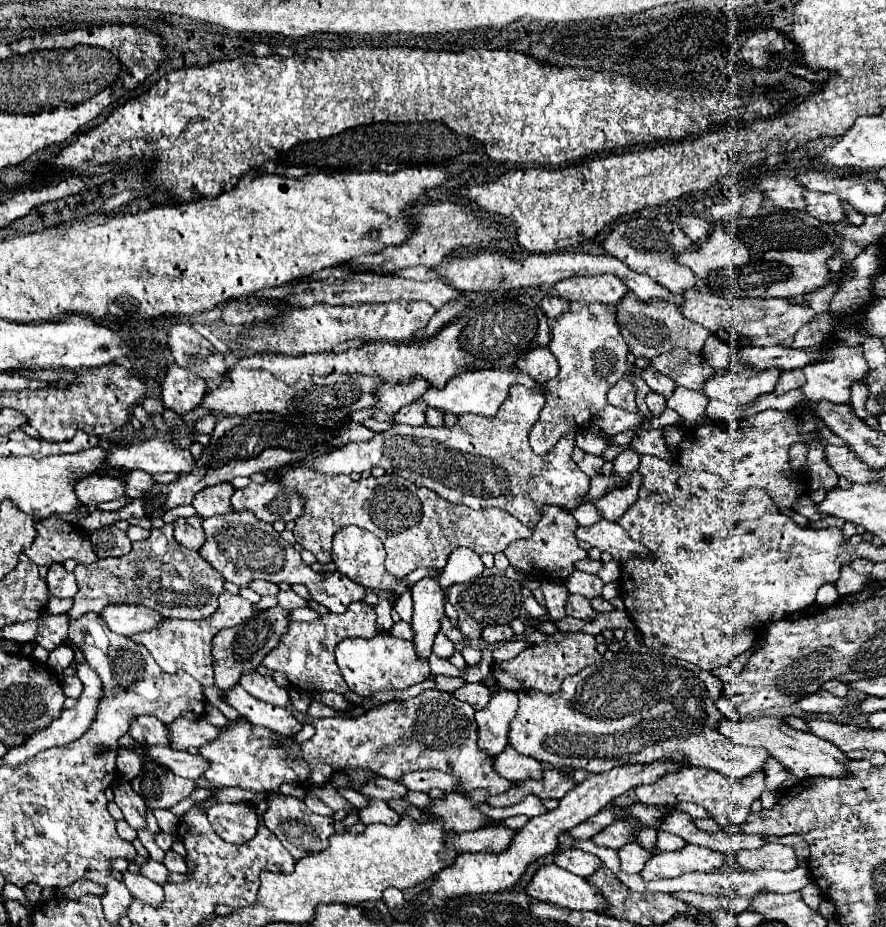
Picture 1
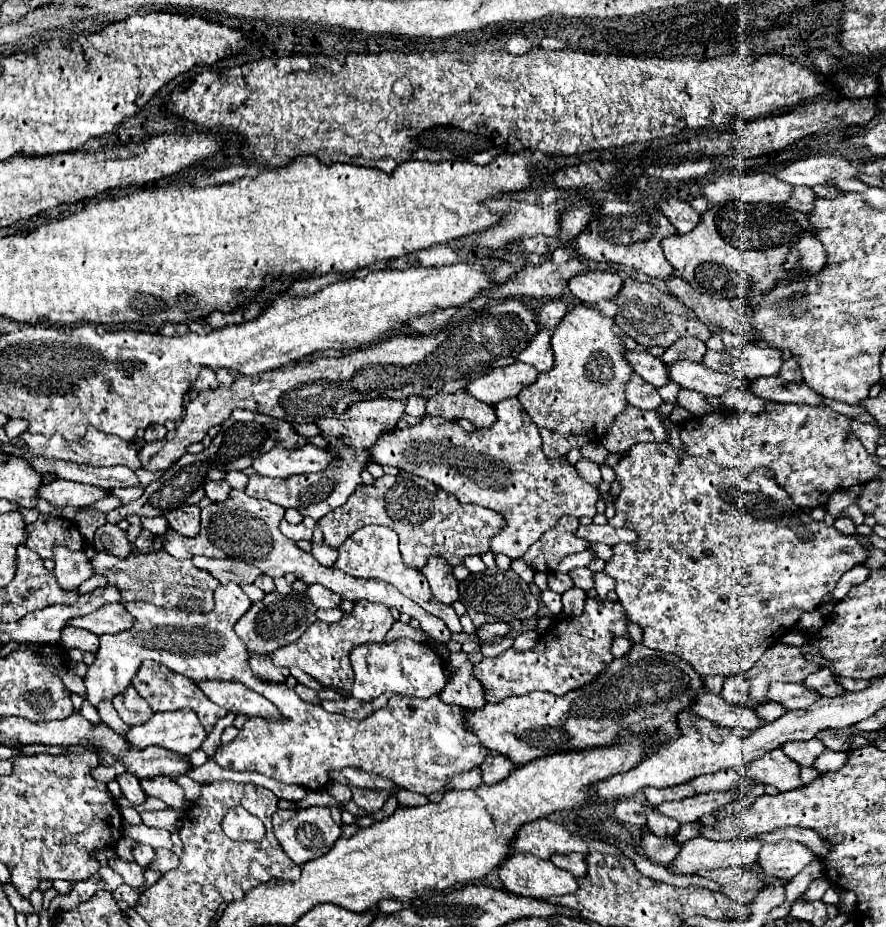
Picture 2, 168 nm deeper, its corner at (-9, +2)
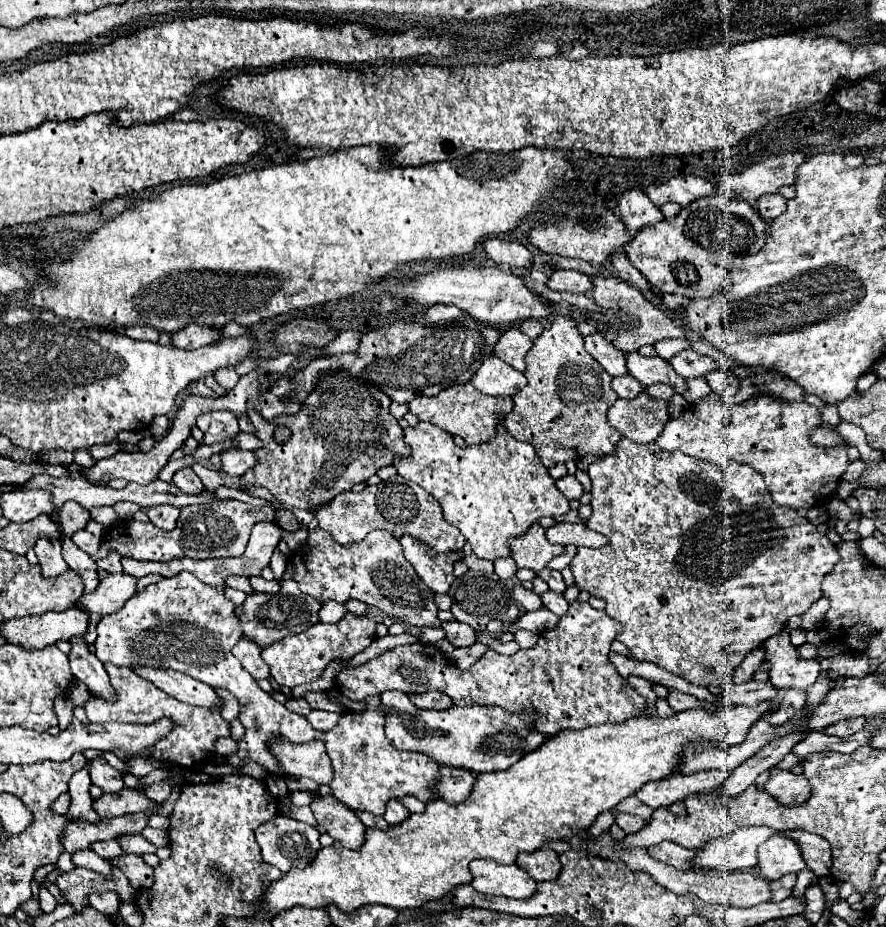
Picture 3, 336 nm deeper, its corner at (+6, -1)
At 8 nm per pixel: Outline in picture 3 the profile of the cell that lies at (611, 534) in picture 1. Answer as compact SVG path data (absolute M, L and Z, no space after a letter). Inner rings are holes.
M555 523L553 527L547 529L547 539L557 545L585 545L585 547L603 547L607 545L607 539L591 531L585 523Z

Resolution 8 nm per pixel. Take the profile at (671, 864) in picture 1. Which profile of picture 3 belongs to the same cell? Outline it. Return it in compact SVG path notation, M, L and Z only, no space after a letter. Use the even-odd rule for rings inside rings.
M741 827L727 839L709 841L693 863L725 871L753 869L757 865L757 847L775 833L777 829L771 827Z

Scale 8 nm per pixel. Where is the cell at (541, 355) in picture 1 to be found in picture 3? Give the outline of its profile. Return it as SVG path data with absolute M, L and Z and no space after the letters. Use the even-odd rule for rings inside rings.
M513 327L501 333L497 345L493 347L493 353L517 371L525 371L525 355L531 349L531 343L533 341L529 341L529 337L525 337L517 327Z

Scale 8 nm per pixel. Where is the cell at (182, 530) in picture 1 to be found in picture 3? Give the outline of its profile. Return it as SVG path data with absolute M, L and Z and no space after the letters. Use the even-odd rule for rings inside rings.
M157 505L157 507L149 507L147 509L147 517L153 525L157 525L159 529L173 529L177 519L179 519L179 509L173 505Z

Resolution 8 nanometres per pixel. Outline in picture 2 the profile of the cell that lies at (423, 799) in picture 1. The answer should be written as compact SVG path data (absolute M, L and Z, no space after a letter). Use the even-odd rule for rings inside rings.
M400 790L400 794L396 794L400 806L420 806L420 804L428 804L428 796L424 794L416 794L416 792L408 792L408 790Z

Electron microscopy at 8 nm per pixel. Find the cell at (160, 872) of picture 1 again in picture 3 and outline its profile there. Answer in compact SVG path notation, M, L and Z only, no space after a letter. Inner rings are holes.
M113 839L113 841L97 841L97 843L91 845L91 849L93 849L97 855L101 855L103 859L113 859L113 857L117 857L117 855L123 855L123 851L121 851L121 847L117 845L115 839Z

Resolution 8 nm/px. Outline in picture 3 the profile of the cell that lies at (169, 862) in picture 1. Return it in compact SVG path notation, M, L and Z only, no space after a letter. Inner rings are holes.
M121 855L121 857L115 857L109 861L113 867L119 867L133 889L137 891L145 891L153 885L153 869L149 865L145 865L145 861L139 857L139 855Z

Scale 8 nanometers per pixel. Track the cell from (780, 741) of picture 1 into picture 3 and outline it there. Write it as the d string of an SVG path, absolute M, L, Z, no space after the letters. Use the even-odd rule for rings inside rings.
M669 689L669 695L667 695L667 701L669 705L673 707L673 711L687 711L687 709L697 709L697 707L703 707L703 709L715 709L715 705L711 703L703 703L691 695L685 695L677 689Z

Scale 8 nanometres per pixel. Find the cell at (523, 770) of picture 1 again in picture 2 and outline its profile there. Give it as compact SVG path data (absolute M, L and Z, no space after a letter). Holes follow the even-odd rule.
M494 754L494 756L488 756L482 764L482 780L486 784L496 784L500 780L504 780L506 776L510 776L510 772L518 768L512 766L512 762L508 762L508 758L500 758L500 754Z

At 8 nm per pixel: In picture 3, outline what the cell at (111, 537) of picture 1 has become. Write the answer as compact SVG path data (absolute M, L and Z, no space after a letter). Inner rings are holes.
M77 531L73 537L73 543L79 547L79 549L83 549L85 553L89 553L89 555L95 555L97 551L99 551L99 543L101 543L101 539L99 537L95 537L95 535L91 535L89 531Z

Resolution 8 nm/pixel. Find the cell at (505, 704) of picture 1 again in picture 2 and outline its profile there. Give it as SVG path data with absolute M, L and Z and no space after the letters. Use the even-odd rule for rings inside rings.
M480 766L464 772L464 774L454 774L452 778L448 778L448 786L450 788L460 788L460 790L472 790L472 788L478 788L482 782L480 782Z

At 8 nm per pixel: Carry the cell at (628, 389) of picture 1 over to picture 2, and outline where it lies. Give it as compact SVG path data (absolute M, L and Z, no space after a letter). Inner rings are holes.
M632 374L626 384L626 400L628 404L642 408L642 410L656 410L662 404L662 398L658 396L656 388L648 384L640 374Z

